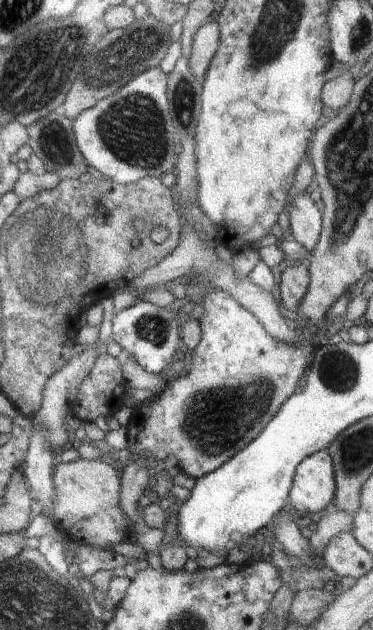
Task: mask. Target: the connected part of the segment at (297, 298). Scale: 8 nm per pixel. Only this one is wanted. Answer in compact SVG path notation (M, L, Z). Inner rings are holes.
M303 264L288 265L280 277L280 299L288 311L298 313L309 286L309 269Z

